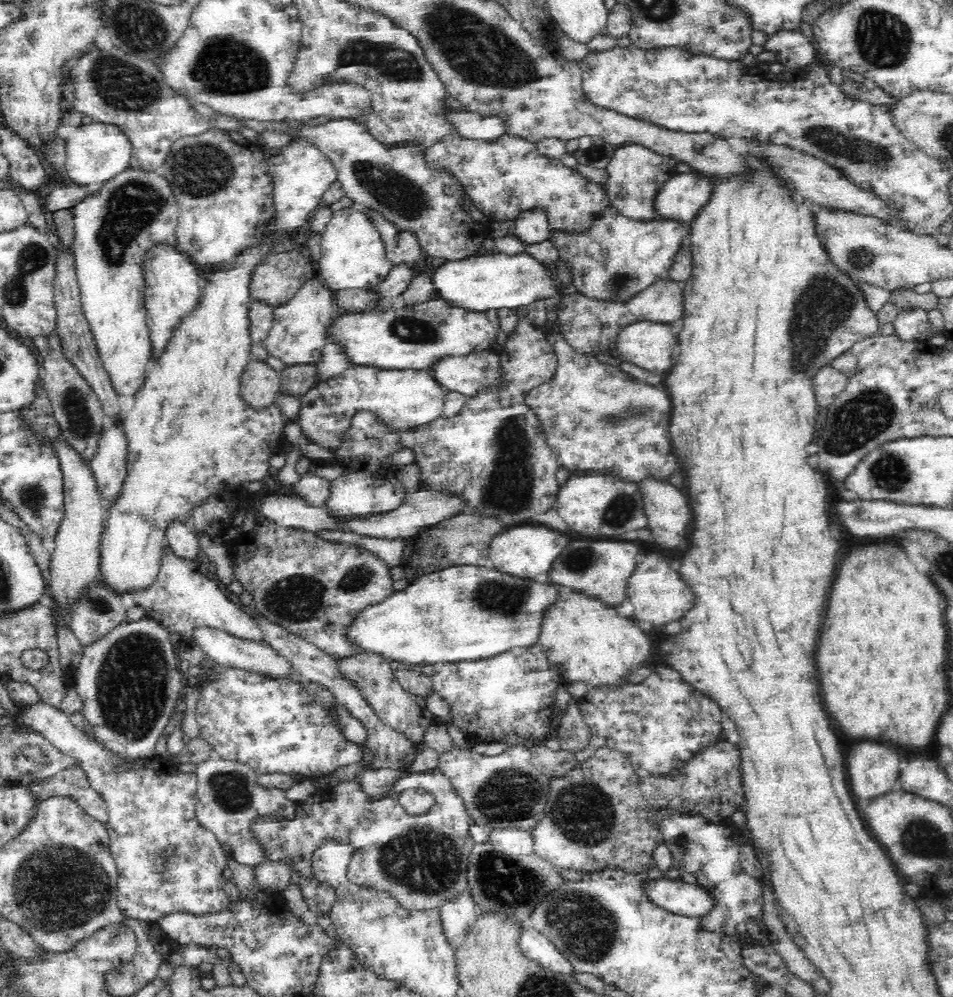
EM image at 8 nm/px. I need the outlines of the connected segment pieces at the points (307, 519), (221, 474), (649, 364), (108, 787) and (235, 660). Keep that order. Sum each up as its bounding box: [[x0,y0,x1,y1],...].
[[260,495,334,532],[101,139,337,593],[617,321,676,374],[15,703,231,921],[190,624,292,677]]

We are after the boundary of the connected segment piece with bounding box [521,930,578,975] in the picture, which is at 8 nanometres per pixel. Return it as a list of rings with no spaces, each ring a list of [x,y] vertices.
[[[526,930],[521,936],[521,947],[526,956],[537,960],[551,972],[562,975],[578,974],[577,968],[558,951],[557,945],[541,932]]]

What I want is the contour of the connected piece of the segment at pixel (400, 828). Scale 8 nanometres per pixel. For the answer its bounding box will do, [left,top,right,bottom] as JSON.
[253,766,475,913]

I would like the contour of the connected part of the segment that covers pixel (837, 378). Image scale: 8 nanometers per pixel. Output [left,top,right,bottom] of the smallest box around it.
[813,365,849,407]

